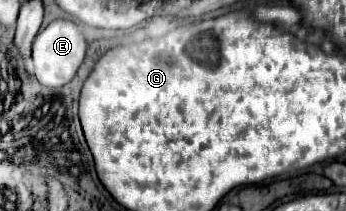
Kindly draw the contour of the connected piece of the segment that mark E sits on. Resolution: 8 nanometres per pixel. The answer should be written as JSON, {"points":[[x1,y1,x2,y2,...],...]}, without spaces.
{"points":[[67,19,51,21,43,31,37,33,37,37,33,41,33,47,31,47,35,77,45,87,63,87,63,85,67,85,75,77,79,65,83,63,85,49,87,49,87,41,85,41,83,33,79,31,77,23,67,21]]}

